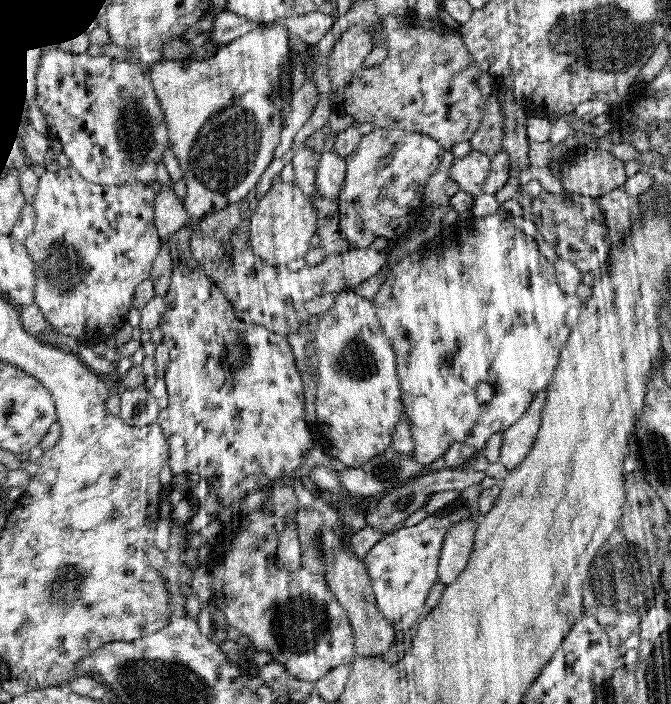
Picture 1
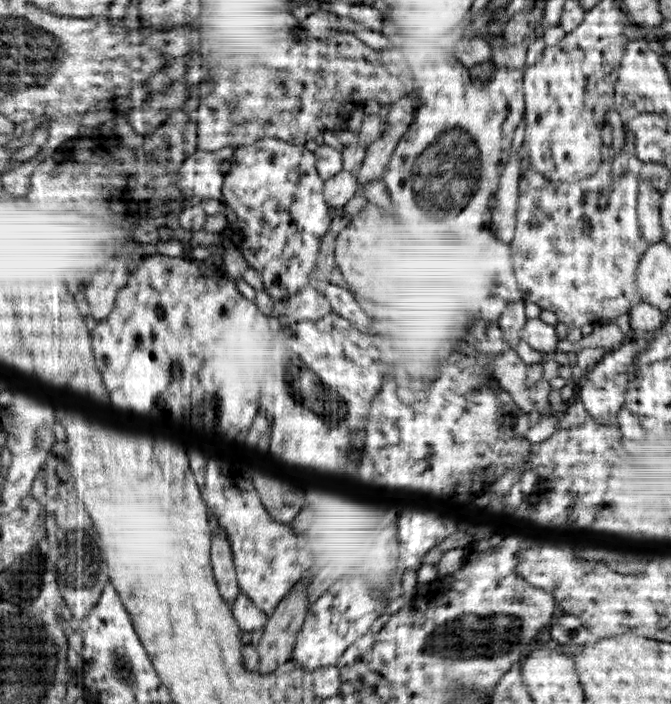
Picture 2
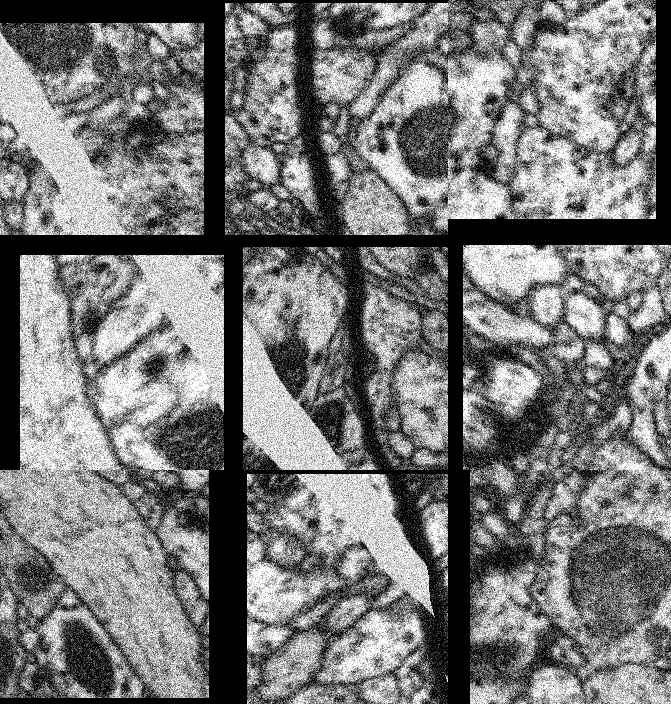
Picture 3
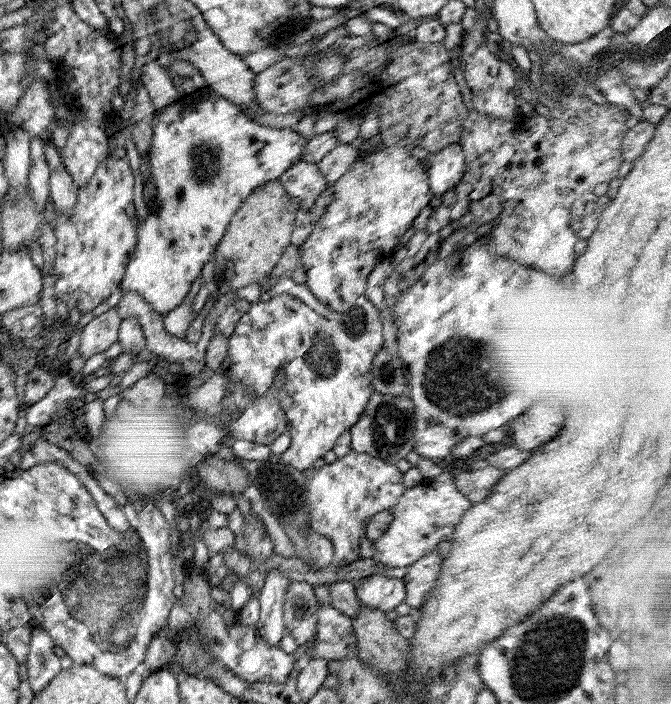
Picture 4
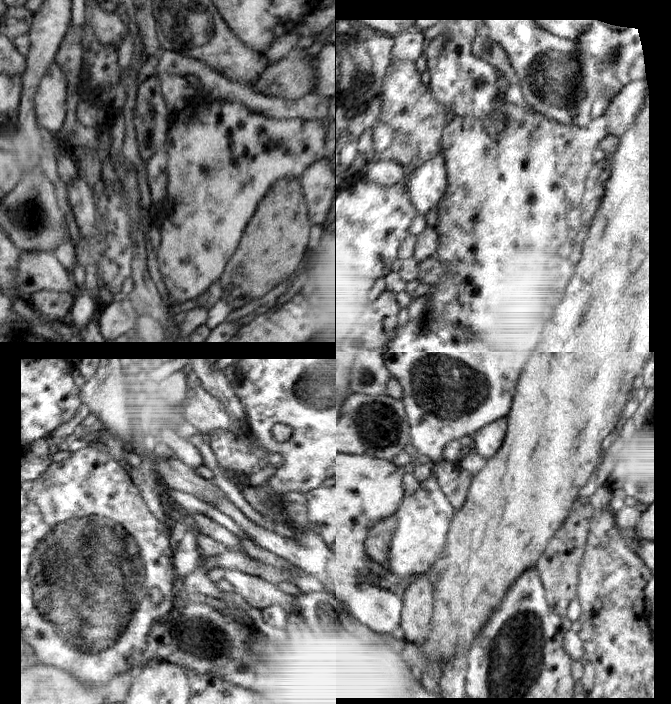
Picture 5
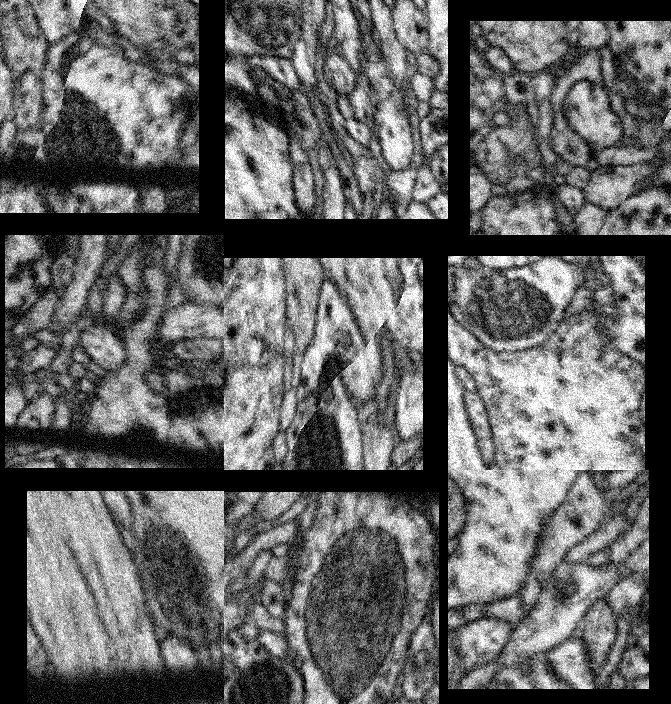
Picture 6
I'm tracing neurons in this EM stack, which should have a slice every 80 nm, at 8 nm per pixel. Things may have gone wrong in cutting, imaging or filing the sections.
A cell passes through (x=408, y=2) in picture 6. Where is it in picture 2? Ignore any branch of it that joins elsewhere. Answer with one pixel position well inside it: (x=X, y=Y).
(x=640, y=2)

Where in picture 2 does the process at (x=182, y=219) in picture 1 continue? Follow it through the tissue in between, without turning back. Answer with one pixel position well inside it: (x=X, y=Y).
(x=503, y=214)

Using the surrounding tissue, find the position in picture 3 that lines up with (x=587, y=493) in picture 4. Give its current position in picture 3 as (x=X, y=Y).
(x=74, y=517)

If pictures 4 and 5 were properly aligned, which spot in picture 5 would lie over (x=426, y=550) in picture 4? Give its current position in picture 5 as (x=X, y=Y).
(x=421, y=563)

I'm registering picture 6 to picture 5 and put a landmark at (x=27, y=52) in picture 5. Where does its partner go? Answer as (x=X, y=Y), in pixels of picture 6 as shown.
(x=420, y=114)

